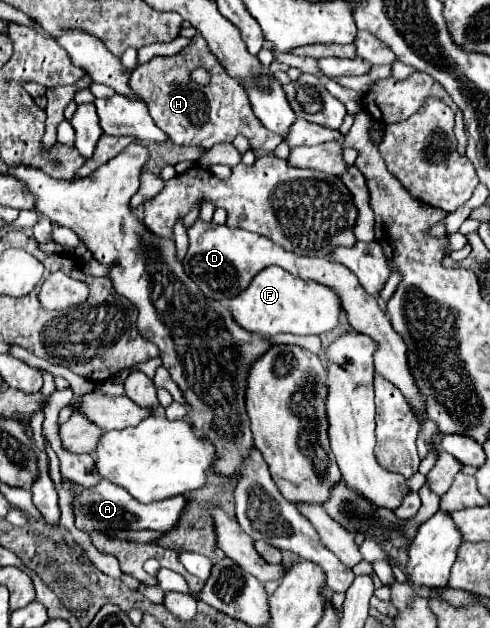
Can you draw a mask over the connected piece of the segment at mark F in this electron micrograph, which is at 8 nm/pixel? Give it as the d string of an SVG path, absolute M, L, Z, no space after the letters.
M268 266L262 270L246 290L230 300L230 312L236 324L244 330L260 334L260 336L276 336L276 334L322 334L332 330L338 324L338 316L342 312L338 304L338 296L316 282L306 282L302 278L292 276L280 266Z

